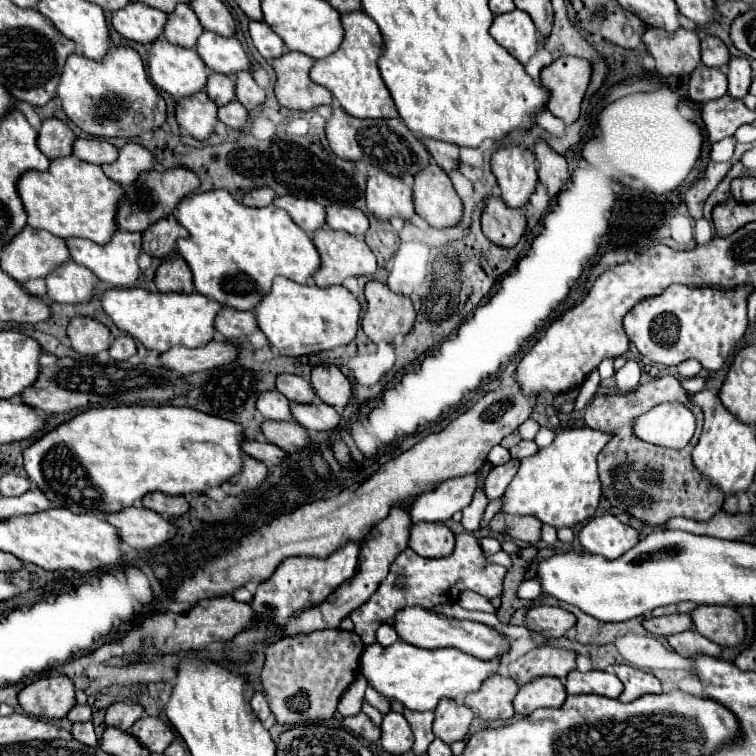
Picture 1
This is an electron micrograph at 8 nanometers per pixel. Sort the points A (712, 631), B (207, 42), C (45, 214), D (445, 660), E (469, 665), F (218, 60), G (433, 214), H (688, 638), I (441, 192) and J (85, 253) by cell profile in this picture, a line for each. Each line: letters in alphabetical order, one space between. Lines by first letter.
A
B F
C
D E
G I
H
J

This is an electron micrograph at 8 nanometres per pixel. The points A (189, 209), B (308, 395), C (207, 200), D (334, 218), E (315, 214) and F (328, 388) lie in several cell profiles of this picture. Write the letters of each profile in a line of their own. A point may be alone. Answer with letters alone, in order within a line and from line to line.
A C
B
D
E
F

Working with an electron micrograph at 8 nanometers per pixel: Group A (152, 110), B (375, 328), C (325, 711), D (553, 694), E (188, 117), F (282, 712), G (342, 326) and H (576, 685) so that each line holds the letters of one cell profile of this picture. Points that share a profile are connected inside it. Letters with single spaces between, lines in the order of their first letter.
A
B
C F
D
E
G
H

